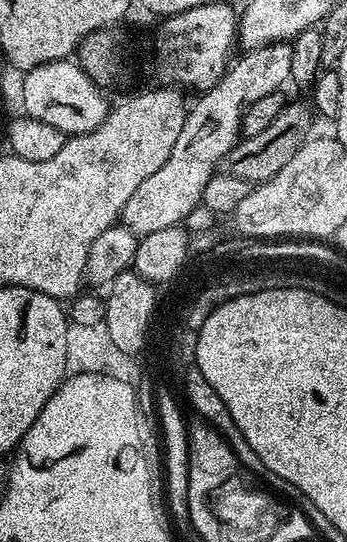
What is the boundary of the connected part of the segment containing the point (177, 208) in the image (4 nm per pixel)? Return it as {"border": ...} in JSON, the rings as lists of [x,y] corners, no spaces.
{"border":[[[289,43],[265,44],[259,48],[243,51],[241,54],[243,56],[239,60],[237,57],[212,87],[197,97],[198,101],[194,105],[192,103],[189,105],[184,126],[180,130],[180,135],[176,137],[176,146],[172,146],[172,154],[168,154],[168,162],[164,162],[164,166],[160,166],[156,174],[148,174],[148,178],[140,182],[136,194],[132,194],[132,198],[128,198],[128,202],[122,207],[120,222],[140,238],[156,230],[165,230],[168,226],[179,226],[185,222],[190,211],[202,203],[204,186],[208,186],[208,182],[219,171],[222,159],[238,143],[244,110],[248,110],[248,106],[252,106],[252,102],[258,101],[259,98],[279,91],[283,87],[281,84],[290,80],[292,50]]]}

